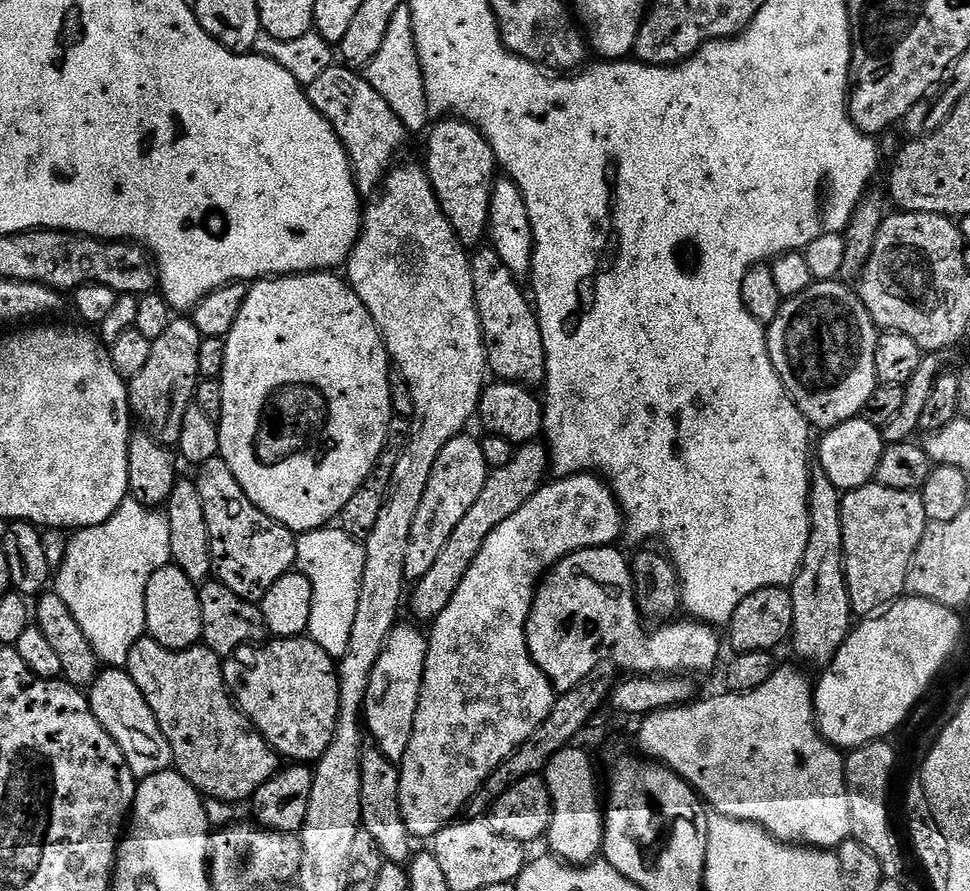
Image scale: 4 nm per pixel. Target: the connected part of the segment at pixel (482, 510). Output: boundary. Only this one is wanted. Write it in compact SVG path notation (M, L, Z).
M540 442L519 445L513 451L510 462L506 462L506 466L498 466L489 471L486 486L482 486L482 494L478 494L473 508L462 517L462 523L455 528L454 534L450 534L446 546L438 553L438 559L434 561L433 568L421 580L415 581L413 588L416 589L413 592L411 589L412 612L418 619L428 620L427 622L435 621L436 616L442 614L442 610L446 610L446 606L450 606L450 598L454 598L454 590L458 590L458 586L462 586L462 578L466 578L466 570L470 570L474 558L478 558L478 550L482 550L486 538L490 538L490 534L494 534L494 530L498 530L498 526L502 526L502 522L506 522L506 518L510 518L510 514L518 514L518 510L522 510L522 506L526 506L526 502L530 502L530 498L534 498L537 490L544 487L549 476L550 452Z

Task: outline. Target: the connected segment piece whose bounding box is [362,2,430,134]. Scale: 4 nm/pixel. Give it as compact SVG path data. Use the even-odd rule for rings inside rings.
M401 2L398 10L394 10L394 18L390 18L390 27L382 42L382 50L374 54L362 75L370 82L370 86L374 86L374 90L378 90L378 94L382 94L382 99L389 104L390 110L394 110L394 114L398 114L402 126L407 128L409 133L423 133L429 127L430 109L424 93L424 75L418 58L418 46L414 42L412 12L407 3Z

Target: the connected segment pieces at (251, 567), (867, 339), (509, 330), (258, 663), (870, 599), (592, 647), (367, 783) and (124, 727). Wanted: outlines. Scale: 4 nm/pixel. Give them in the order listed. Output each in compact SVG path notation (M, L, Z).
M218 455L199 465L194 479L198 494L202 494L202 510L206 510L206 526L210 530L212 566L215 579L224 584L238 598L259 602L296 563L296 537L274 518L270 518L238 486L238 478L230 474L230 466Z
M839 279L814 282L806 292L787 297L766 328L770 362L774 370L778 370L784 389L813 429L827 430L847 420L857 419L863 413L866 402L870 402L870 394L874 394L878 383L874 370L878 329L859 295L848 288L851 287Z
M477 247L470 259L474 298L484 327L489 373L505 384L522 384L530 389L543 385L546 378L546 346L542 342L540 320L536 316L533 301L526 292L524 297L524 292L520 289L521 281L492 247Z
M307 635L272 638L267 642L261 643L259 646L245 646L241 648L238 655L233 654L227 657L223 661L223 665L224 680L228 683L228 690L232 693L240 711L251 720L253 726L264 736L265 742L277 754L281 757L289 756L289 761L292 762L316 762L326 754L326 750L336 733L338 718L340 717L340 673L338 671L337 661L330 654L326 654L326 650L322 650L322 646L318 646L318 642L314 642Z
M873 482L843 493L844 573L850 606L857 617L871 617L905 595L914 550L918 550L918 542L922 542L922 534L929 523L919 491L890 490Z
M609 546L606 548L583 548L577 552L571 552L569 556L564 556L558 563L549 568L546 575L541 579L536 596L532 600L532 609L528 615L526 622L526 642L527 648L530 650L531 658L535 664L540 667L542 674L546 674L546 678L552 683L553 689L557 693L563 694L574 690L589 678L595 677L596 672L603 664L617 664L624 671L624 674L639 674L641 676L651 676L653 674L697 674L696 672L708 672L716 664L716 659L720 656L720 640L716 637L717 629L710 624L700 624L698 630L700 632L663 632L663 627L652 626L647 632L645 621L641 619L636 611L636 595L634 594L634 582L632 581L632 566L629 557L623 556L619 552L619 547Z
M368 746L360 754L360 823L378 842L378 850L389 864L407 865L414 855L413 837L402 822L402 806L398 802L400 770L397 761L386 758L374 746Z
M111 666L105 667L92 681L86 695L94 718L98 718L106 734L114 738L118 750L122 750L130 770L136 777L153 776L159 772L169 771L173 767L170 742L166 742L166 734L162 734L158 726L158 718L154 718L150 702L142 698L142 690L138 690L138 686L129 678L127 671Z

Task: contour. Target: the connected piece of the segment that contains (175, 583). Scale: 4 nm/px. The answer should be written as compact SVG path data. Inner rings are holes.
M177 564L162 566L146 582L146 632L154 642L175 652L197 647L203 641L200 589Z

